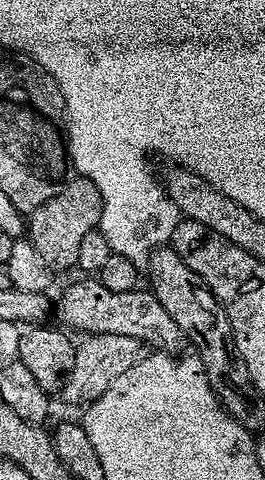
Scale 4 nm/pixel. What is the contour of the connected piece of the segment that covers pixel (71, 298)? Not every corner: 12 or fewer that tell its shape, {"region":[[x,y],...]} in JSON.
{"region":[[77,281],[56,302],[66,330],[176,354],[179,323],[152,291]]}

